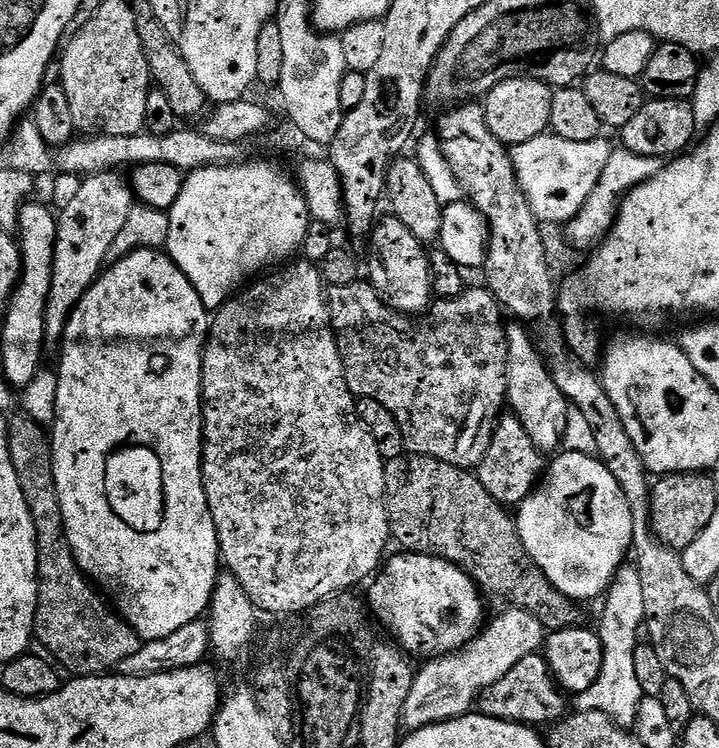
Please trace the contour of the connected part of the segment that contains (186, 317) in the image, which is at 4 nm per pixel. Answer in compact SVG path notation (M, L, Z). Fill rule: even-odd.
M139 248L138 251L129 252L127 256L119 257L119 259L112 263L109 263L89 288L85 290L80 301L77 302L73 311L68 315L68 323L64 328L62 343L58 348L60 349L60 368L58 367L58 371L56 372L56 381L58 382L58 392L56 394L56 418L50 425L51 457L53 474L56 475L55 480L57 480L57 485L59 485L60 488L60 497L63 501L64 514L67 516L68 534L72 539L72 544L75 545L74 553L80 571L84 576L95 581L97 585L100 583L101 586L112 595L113 601L111 600L111 603L118 609L119 615L123 617L125 623L127 623L129 627L137 633L141 641L147 642L150 640L161 640L162 638L166 638L170 634L174 634L174 630L182 630L182 626L195 624L205 615L208 603L212 600L212 591L216 586L218 569L222 564L218 534L216 533L216 527L212 521L212 512L208 509L208 495L204 489L204 401L202 399L202 385L204 383L204 346L208 339L210 312L209 309L205 308L202 298L198 298L198 294L194 290L192 283L190 283L186 278L186 274L182 274L182 270L178 270L176 263L174 263L173 260L163 251L150 248Z

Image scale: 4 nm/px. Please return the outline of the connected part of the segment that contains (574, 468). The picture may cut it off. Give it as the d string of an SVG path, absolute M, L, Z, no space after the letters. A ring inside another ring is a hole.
M564 450L560 453L561 456L553 464L551 461L547 469L546 482L541 483L518 506L514 516L517 534L527 559L566 599L573 602L599 601L625 563L628 547L634 544L630 508L623 490L601 459L582 452Z

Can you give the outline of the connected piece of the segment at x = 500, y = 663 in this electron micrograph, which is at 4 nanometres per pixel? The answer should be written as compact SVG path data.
M513 607L505 611L463 648L445 653L419 669L400 715L401 725L407 731L467 715L482 692L504 678L522 658L535 655L543 647L544 629L534 615Z

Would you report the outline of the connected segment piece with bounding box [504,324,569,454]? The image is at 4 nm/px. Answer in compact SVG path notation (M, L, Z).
M514 324L506 332L506 363L504 377L507 380L506 400L509 409L516 414L519 427L527 432L527 436L534 442L541 453L549 454L562 442L564 418L569 403L561 394L560 388L554 383L552 373L534 348L528 338L523 325Z

